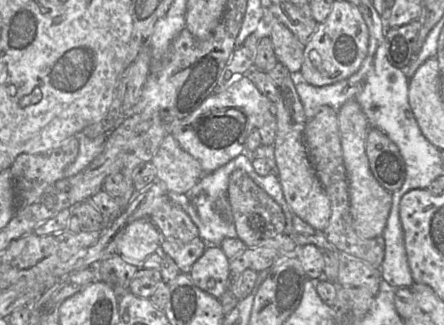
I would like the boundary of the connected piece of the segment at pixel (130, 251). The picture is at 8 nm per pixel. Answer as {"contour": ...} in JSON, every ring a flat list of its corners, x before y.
{"contour":[[139,219,128,225,116,244,116,252,123,257,144,261,160,251,164,241,159,230,147,219]]}

